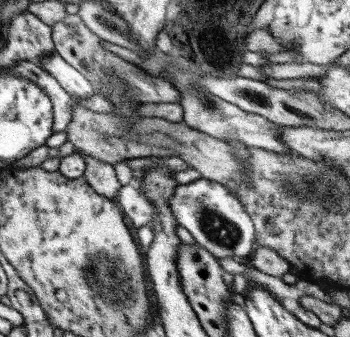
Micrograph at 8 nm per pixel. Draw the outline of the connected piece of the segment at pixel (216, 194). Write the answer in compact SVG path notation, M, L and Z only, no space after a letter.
M198 179L188 185L178 185L170 199L170 207L178 221L178 227L184 227L202 249L210 251L214 259L228 257L248 261L254 253L256 231L250 215L244 211L244 205L240 205L236 195L228 193L228 189L224 189L216 181Z

